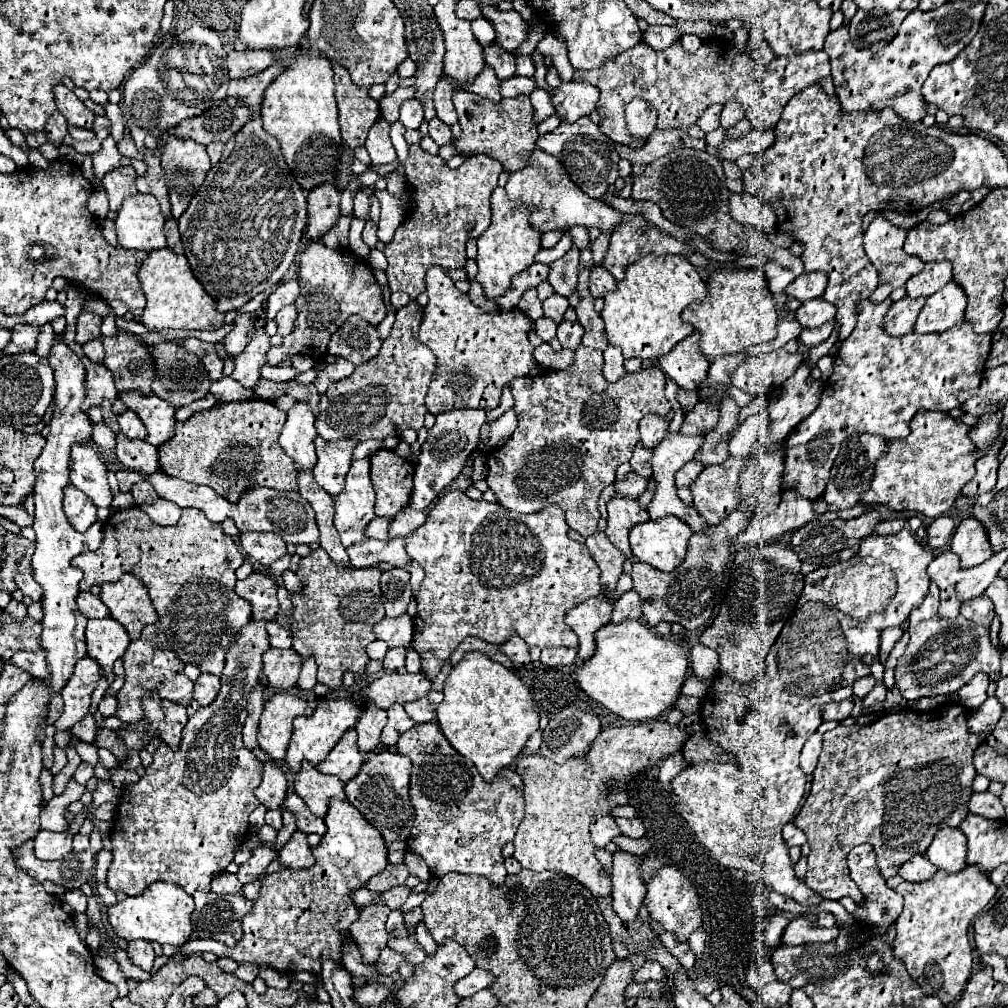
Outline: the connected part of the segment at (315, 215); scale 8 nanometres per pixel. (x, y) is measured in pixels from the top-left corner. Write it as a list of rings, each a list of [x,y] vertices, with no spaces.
[[[333,181],[323,183],[321,187],[313,187],[307,195],[307,235],[311,239],[319,239],[337,223],[341,217],[339,211],[339,191]]]

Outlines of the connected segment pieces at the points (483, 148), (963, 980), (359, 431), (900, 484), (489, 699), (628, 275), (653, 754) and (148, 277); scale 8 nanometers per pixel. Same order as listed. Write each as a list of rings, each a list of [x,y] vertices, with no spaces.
[[[455,91],[453,103],[457,105],[459,125],[463,129],[461,135],[453,139],[453,145],[461,155],[471,157],[471,155],[483,153],[491,159],[497,159],[507,173],[519,171],[521,167],[527,165],[535,149],[535,141],[539,139],[537,127],[533,123],[533,107],[529,97],[521,95],[515,99],[501,99],[499,103],[493,103],[475,93]]]
[[[967,865],[959,873],[939,869],[929,881],[903,881],[895,887],[895,891],[905,899],[903,913],[895,921],[895,957],[905,963],[909,975],[919,983],[925,995],[939,995],[939,999],[947,1005],[963,993],[971,977],[973,955],[967,929],[977,913],[981,913],[995,897],[997,885],[991,883],[987,871],[977,865]]]
[[[417,301],[399,309],[391,335],[383,341],[379,355],[359,365],[353,379],[337,381],[321,395],[315,429],[325,441],[343,437],[361,441],[385,439],[391,433],[401,435],[405,429],[419,431],[423,427],[423,415],[427,411],[423,399],[435,371],[435,355],[417,341],[421,315],[421,305]]]
[[[925,409],[917,411],[909,427],[911,427],[911,433],[905,439],[887,443],[887,451],[885,455],[881,455],[881,459],[877,459],[873,483],[869,485],[869,491],[861,495],[861,503],[867,503],[867,505],[877,503],[877,505],[885,505],[889,511],[915,511],[923,517],[937,519],[955,503],[963,485],[969,479],[973,479],[977,449],[969,439],[969,427],[961,425],[959,421],[939,411],[925,411]]]
[[[469,651],[453,667],[443,687],[445,699],[437,705],[437,723],[451,747],[475,763],[485,781],[509,767],[523,751],[525,741],[539,729],[539,715],[533,711],[533,699],[523,681],[491,661],[483,653]]]
[[[645,255],[627,267],[617,291],[605,295],[605,307],[599,315],[605,323],[609,345],[621,347],[625,359],[659,359],[667,355],[681,339],[695,331],[681,321],[683,307],[703,301],[707,293],[707,285],[697,269],[681,255]]]
[[[647,721],[639,725],[625,725],[615,729],[605,729],[597,735],[593,741],[591,751],[585,759],[571,757],[563,765],[555,765],[553,761],[545,761],[541,755],[519,755],[515,771],[523,779],[523,799],[525,799],[525,819],[521,821],[517,835],[513,839],[515,853],[513,857],[531,871],[559,871],[569,877],[575,877],[579,883],[583,883],[595,897],[605,897],[611,893],[611,879],[601,873],[601,865],[595,857],[595,845],[589,835],[589,823],[597,817],[609,815],[609,809],[617,805],[627,805],[629,793],[627,783],[633,779],[633,773],[647,767],[647,763],[655,765],[663,761],[667,755],[675,755],[683,749],[687,741],[687,733],[679,729],[677,725],[671,725],[667,721]]]
[[[157,249],[147,255],[139,269],[139,283],[147,297],[145,311],[141,315],[141,323],[149,331],[161,329],[219,329],[223,325],[223,313],[215,309],[215,301],[205,293],[201,283],[193,277],[191,267],[183,255],[175,255],[165,249]]]

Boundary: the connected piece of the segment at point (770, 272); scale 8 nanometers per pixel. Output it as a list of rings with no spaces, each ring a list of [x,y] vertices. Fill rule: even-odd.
[[[767,263],[765,265],[765,273],[769,279],[769,287],[771,293],[785,293],[785,287],[789,287],[789,283],[793,283],[793,279],[797,277],[793,271],[781,267],[779,263]]]

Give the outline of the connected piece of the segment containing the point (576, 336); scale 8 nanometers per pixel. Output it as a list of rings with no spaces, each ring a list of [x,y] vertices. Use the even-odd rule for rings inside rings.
[[[563,321],[557,329],[557,339],[565,349],[577,349],[581,345],[581,337],[583,337],[583,327],[577,321],[573,323]]]

